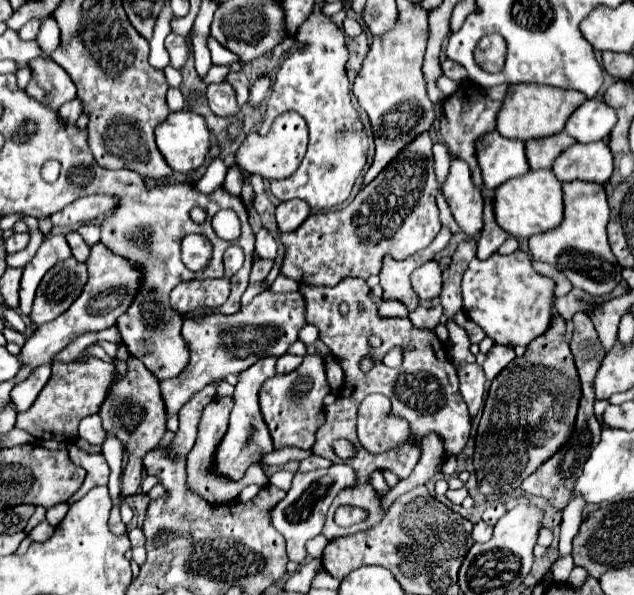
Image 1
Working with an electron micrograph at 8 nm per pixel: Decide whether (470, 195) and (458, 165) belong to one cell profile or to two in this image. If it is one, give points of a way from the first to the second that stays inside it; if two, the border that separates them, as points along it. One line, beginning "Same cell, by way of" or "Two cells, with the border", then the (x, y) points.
Same cell, by way of (462, 180)

